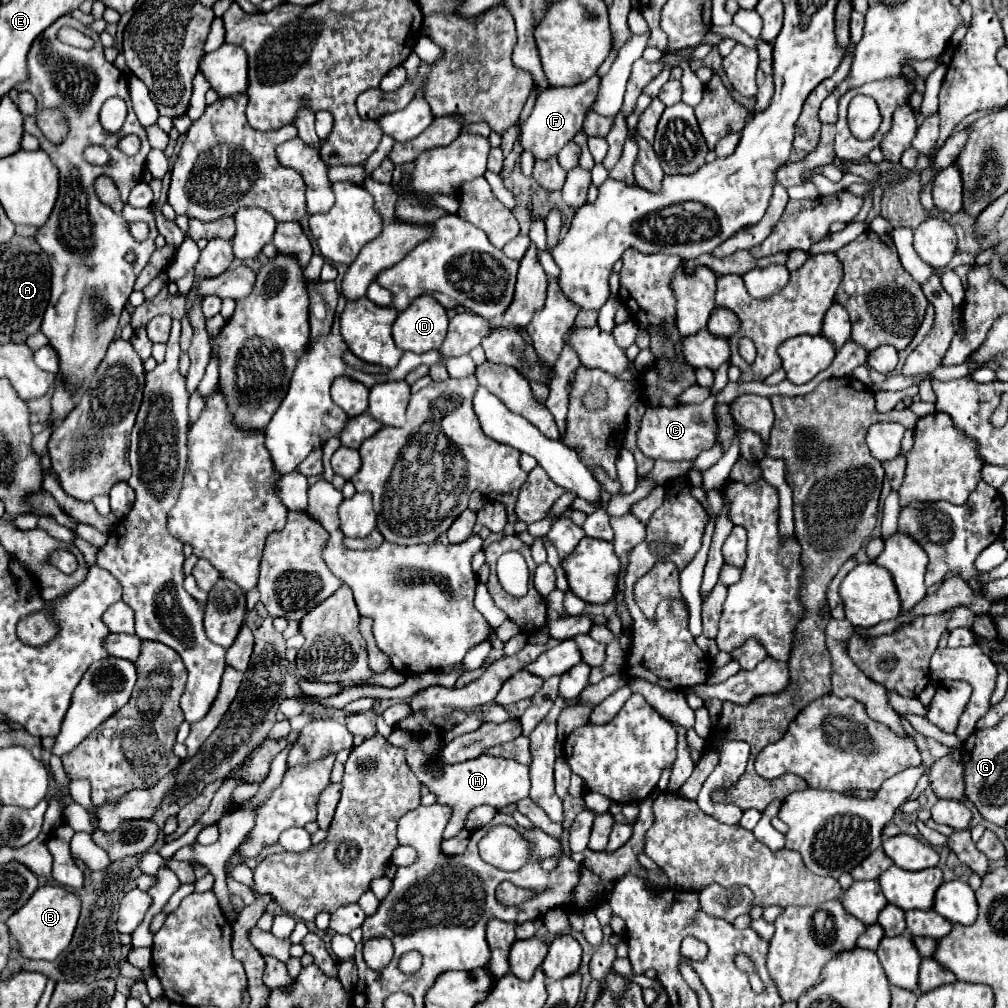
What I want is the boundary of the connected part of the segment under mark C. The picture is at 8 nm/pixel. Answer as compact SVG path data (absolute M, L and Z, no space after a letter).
M708 398L702 404L680 404L674 408L658 406L646 408L638 428L638 448L652 460L694 460L700 452L708 450L716 442L718 424L712 416L716 400Z

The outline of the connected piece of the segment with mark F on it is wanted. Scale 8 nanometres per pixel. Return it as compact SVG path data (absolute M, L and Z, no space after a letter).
M592 76L590 80L570 88L546 88L544 92L540 92L532 114L522 124L522 134L520 134L522 152L532 152L536 160L548 160L556 156L562 150L562 146L570 142L570 138L574 138L574 134L582 128L586 110L594 104L598 90L600 90L600 78Z

